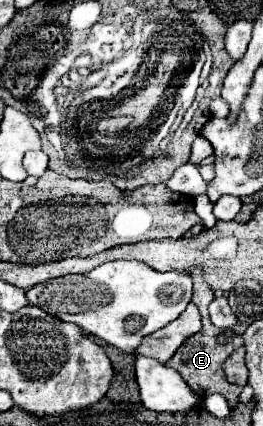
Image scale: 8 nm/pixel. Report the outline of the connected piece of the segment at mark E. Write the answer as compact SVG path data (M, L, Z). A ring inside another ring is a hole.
M192 269L190 275L192 275L192 279L194 279L194 297L192 297L192 301L194 301L194 303L198 305L198 309L200 309L202 329L200 329L196 335L192 335L186 343L182 343L180 349L172 355L172 359L170 359L166 365L178 369L180 375L182 375L182 379L190 385L190 389L192 389L198 397L206 397L206 395L212 395L212 393L220 393L220 395L224 395L224 399L228 401L230 409L234 409L234 407L238 405L238 395L240 395L240 391L238 391L238 387L234 387L232 383L226 381L226 377L224 377L224 373L222 373L222 363L228 359L228 355L230 355L234 349L238 349L238 347L244 345L242 335L244 335L246 327L242 327L242 325L236 325L236 327L230 327L230 329L218 329L218 327L214 327L214 325L210 323L210 317L208 317L208 305L210 305L210 301L214 299L214 289L210 289L210 285L206 285L206 281L204 281L204 277L202 277L202 269Z

